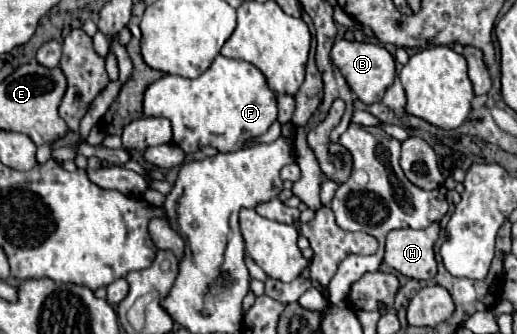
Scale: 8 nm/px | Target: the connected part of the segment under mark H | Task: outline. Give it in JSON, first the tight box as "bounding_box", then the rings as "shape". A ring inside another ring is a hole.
{"bounding_box":[384,222,440,280],"shape":[[[434,222],[426,230],[392,230],[386,238],[384,262],[400,274],[414,280],[436,276],[434,242],[438,240],[440,224]]]}

